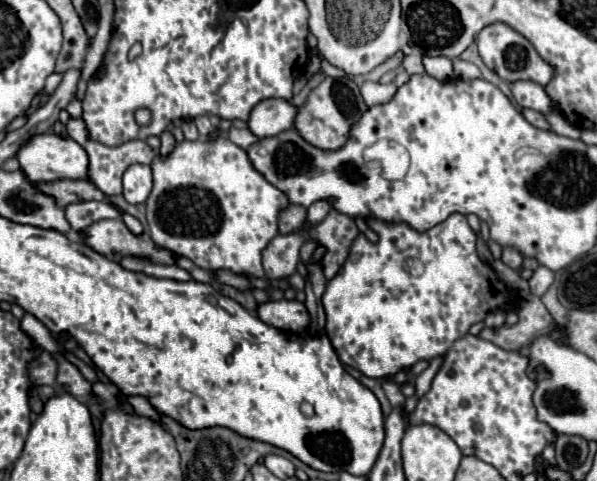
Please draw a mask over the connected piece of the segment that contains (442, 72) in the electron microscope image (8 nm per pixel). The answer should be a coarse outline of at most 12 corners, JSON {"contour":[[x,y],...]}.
{"contour":[[423,58],[425,72],[437,80],[453,78],[449,58]]}

